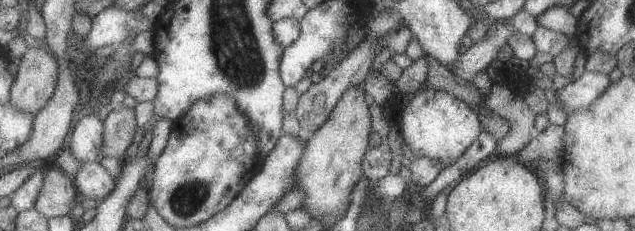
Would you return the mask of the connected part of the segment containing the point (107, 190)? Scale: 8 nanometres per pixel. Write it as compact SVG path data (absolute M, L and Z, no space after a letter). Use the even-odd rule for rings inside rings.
M95 161L85 163L75 182L81 198L94 199L99 205L116 191L119 181L102 165L102 162Z

